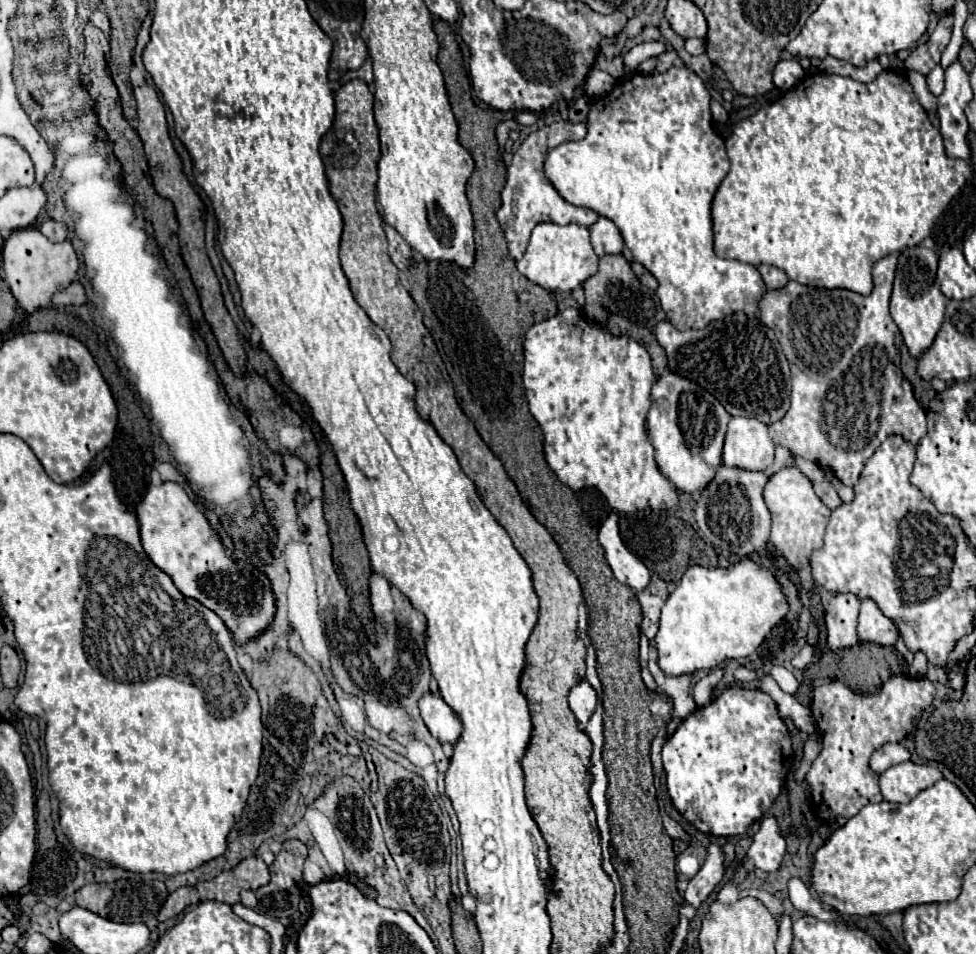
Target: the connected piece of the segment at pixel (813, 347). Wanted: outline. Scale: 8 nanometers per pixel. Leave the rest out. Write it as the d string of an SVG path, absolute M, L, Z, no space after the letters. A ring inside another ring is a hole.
M890 254L874 264L874 290L870 296L860 296L848 290L818 290L790 280L780 290L764 290L758 300L758 318L776 332L792 374L802 374L802 386L792 386L790 410L780 422L768 426L770 438L776 446L788 448L794 456L802 456L832 470L846 486L858 482L866 460L890 434L900 434L912 444L918 444L926 434L926 414L900 370L900 354L894 344L898 326L888 310L896 262L898 256Z

